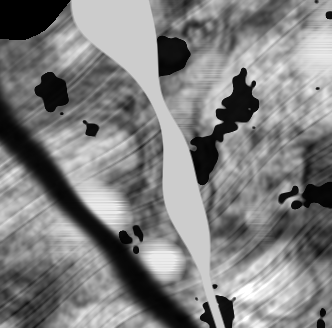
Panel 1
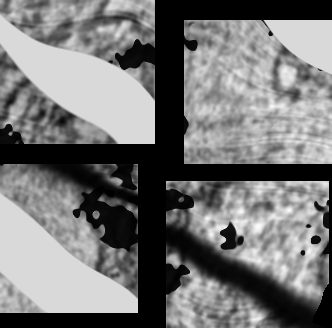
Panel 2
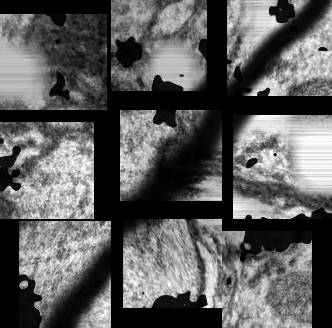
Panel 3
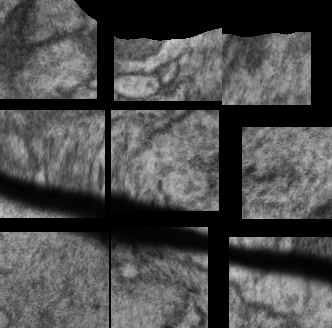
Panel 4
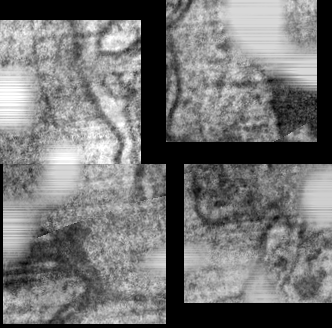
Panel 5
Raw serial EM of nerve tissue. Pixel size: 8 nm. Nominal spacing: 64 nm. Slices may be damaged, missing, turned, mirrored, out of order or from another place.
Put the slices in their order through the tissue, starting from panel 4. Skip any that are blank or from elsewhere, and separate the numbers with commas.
4, 3, 1, 2, 5

